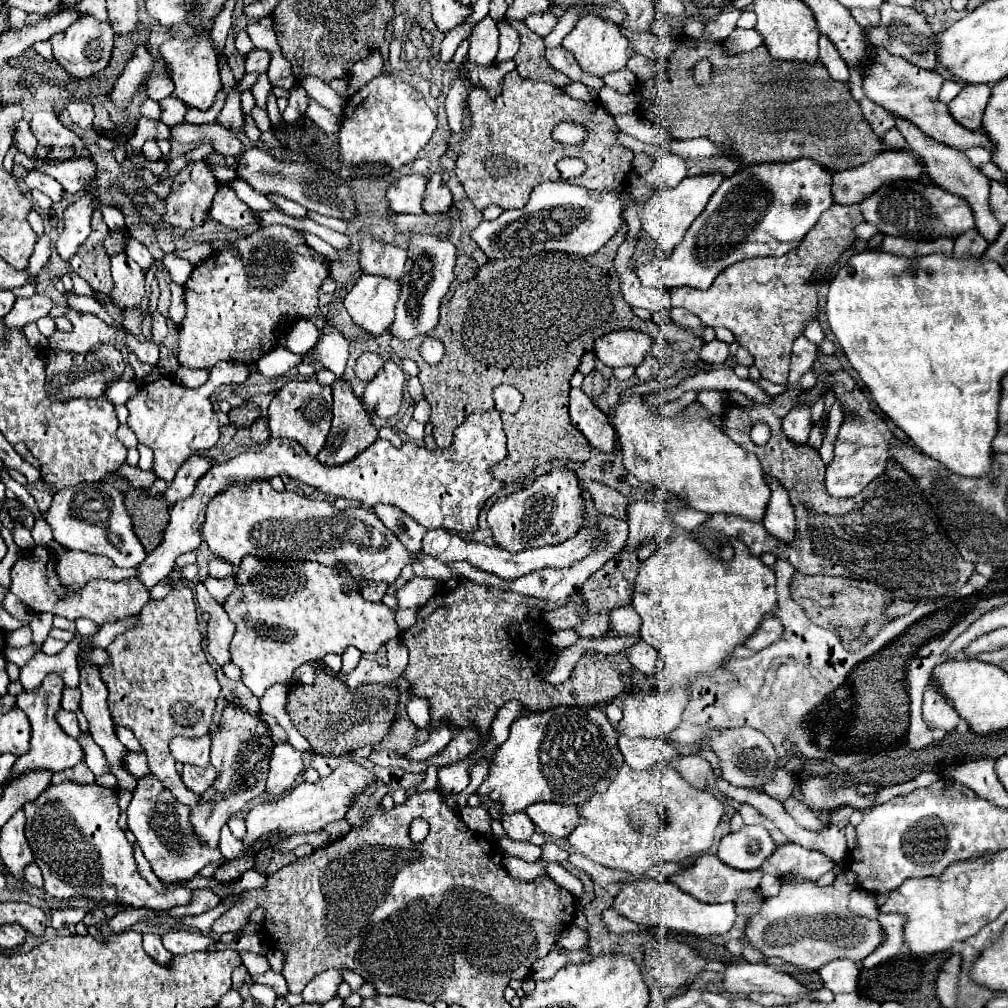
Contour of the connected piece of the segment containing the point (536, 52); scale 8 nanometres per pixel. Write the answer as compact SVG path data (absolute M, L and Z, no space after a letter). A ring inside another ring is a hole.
M507 19L511 23L511 27L519 33L521 37L521 47L515 55L515 63L517 63L517 73L523 79L533 79L533 81L545 81L551 83L555 87L563 87L569 85L569 77L565 77L563 73L557 73L557 69L553 69L545 57L545 45L543 39L539 35L535 35L533 31L529 31L529 27L523 21L515 21L515 19Z

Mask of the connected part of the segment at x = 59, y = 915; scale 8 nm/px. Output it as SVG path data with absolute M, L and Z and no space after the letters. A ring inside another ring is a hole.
M51 909L51 925L63 929L65 925L77 925L85 917L85 909Z

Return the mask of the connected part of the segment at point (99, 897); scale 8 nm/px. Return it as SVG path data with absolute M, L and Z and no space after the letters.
M63 781L49 785L37 799L23 807L27 815L25 837L31 845L35 863L43 871L45 891L57 899L85 895L93 901L109 901L115 905L151 905L167 909L169 895L157 893L137 871L133 847L119 829L117 793L93 785Z

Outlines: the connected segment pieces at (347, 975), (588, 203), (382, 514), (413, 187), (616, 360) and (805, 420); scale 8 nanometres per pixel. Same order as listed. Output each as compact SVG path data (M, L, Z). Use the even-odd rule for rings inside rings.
M341 967L341 969L337 969L339 973L341 973L341 979L343 981L347 981L349 985L351 985L351 989L353 989L353 993L359 989L359 985L363 983L363 977L361 975L357 975L353 969L347 969L347 967Z
M567 181L543 183L533 189L523 209L507 209L495 221L481 221L471 233L477 247L489 257L521 257L539 251L565 251L577 255L593 255L611 237L615 237L623 223L623 205L631 199L629 187L609 193L589 191Z
M375 505L373 511L409 551L417 551L417 547L421 547L421 539L427 533L427 529L421 523L417 523L407 513L391 505Z
M405 175L395 185L387 189L387 199L391 209L397 213L413 213L421 215L421 197L425 193L425 175Z
M631 329L613 331L595 341L595 355L607 367L621 367L621 365L639 367L645 355L649 355L651 351L653 351L653 339L647 333Z
M797 405L791 413L783 419L785 435L795 443L807 443L811 431L811 407L813 405Z

